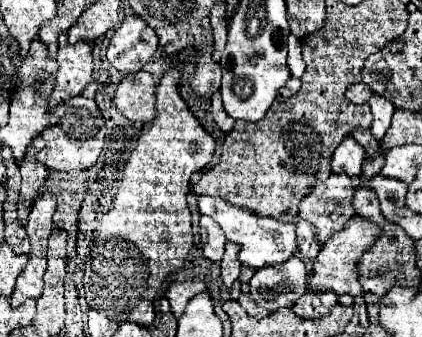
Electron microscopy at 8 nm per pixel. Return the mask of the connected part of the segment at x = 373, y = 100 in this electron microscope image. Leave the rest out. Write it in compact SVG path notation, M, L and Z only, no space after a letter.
M380 95L370 97L370 107L372 107L372 115L374 115L374 123L370 129L372 129L372 135L380 141L390 127L390 119L392 119L392 113L396 107L386 97L380 97Z

